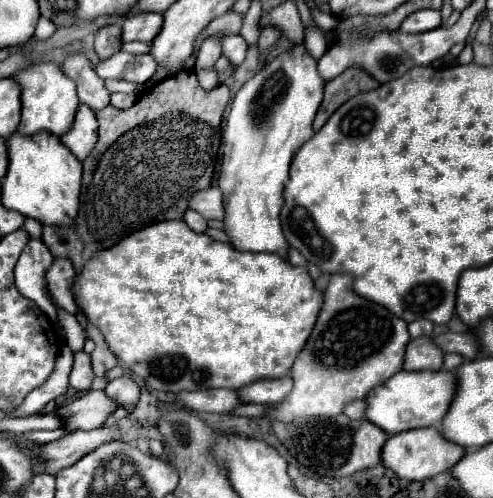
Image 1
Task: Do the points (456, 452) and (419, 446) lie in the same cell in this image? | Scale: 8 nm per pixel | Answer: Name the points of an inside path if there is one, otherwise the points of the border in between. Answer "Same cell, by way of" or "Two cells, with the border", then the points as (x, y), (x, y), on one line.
Same cell, by way of (449, 448)

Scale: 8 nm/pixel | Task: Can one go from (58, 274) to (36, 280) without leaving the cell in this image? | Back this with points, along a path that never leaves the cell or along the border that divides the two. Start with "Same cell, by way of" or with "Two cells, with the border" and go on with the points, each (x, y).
Two cells, with the border (55, 259), (48, 272), (46, 272), (46, 282), (48, 282), (51, 299), (53, 299), (57, 309)

